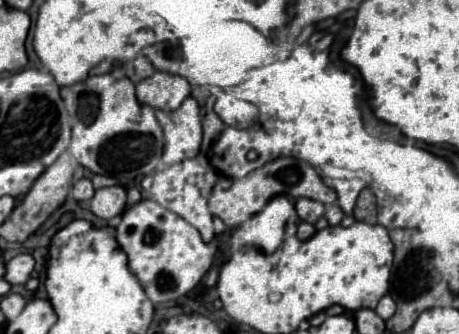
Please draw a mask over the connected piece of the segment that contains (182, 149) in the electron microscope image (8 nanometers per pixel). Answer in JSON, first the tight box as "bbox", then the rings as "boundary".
{"bbox":[156,97,202,165],"boundary":[[[188,97],[176,111],[158,111],[156,119],[164,129],[164,163],[172,165],[198,155],[202,143],[202,121],[194,97]]]}

